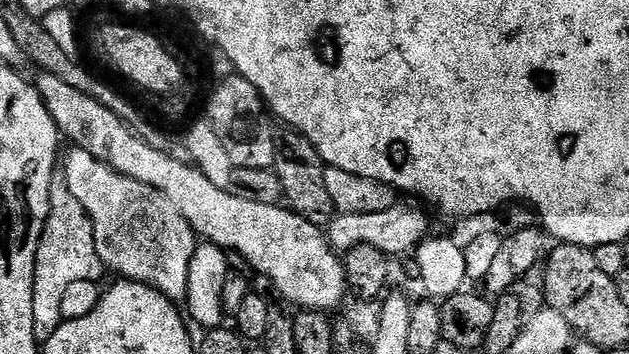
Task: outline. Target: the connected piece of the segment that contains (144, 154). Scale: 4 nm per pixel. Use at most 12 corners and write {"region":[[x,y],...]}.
{"region":[[53,75],[64,140],[160,191],[200,240],[238,250],[288,304],[348,294],[326,234],[153,149]]}

